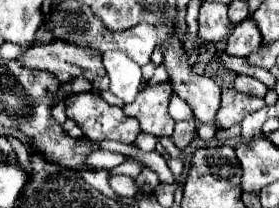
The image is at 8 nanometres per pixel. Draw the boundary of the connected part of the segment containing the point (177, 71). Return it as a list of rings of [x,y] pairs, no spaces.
[[[176,35],[170,41],[162,43],[162,47],[164,65],[168,69],[168,75],[172,77],[174,91],[178,93],[178,97],[182,97],[192,107],[194,117],[198,121],[208,123],[216,131],[220,131],[218,125],[214,125],[214,113],[218,113],[222,89],[216,85],[216,81],[192,73],[186,51],[178,45]]]

